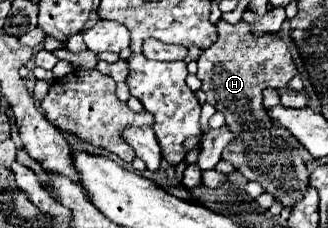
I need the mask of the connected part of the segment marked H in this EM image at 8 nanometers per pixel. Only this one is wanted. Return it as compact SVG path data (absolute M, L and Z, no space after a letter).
M241 22L237 26L225 26L221 32L221 44L213 44L211 48L203 50L199 60L199 72L197 78L203 82L203 92L207 94L207 102L213 104L227 120L227 128L235 134L233 142L225 148L223 160L231 162L247 180L259 182L263 186L263 192L273 194L273 198L283 206L283 208L293 208L297 200L301 200L307 182L309 182L309 172L301 156L301 144L297 138L293 138L291 132L279 130L275 126L265 108L263 108L263 90L265 88L277 88L277 80L291 80L297 74L297 66L293 64L293 58L285 46L285 42L277 34L265 34L265 36L251 36L249 34L249 24Z

